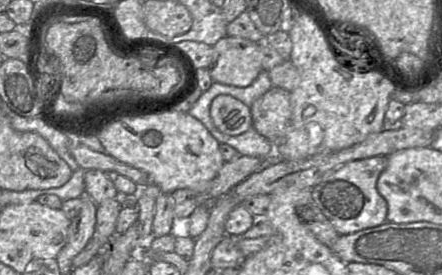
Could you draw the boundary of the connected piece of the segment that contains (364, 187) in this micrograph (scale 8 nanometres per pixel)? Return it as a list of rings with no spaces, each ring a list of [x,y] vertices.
[[[385,155],[349,161],[334,171],[327,171],[312,188],[314,204],[339,235],[351,234],[387,222],[387,202],[376,188],[378,177],[387,164],[388,156]]]

